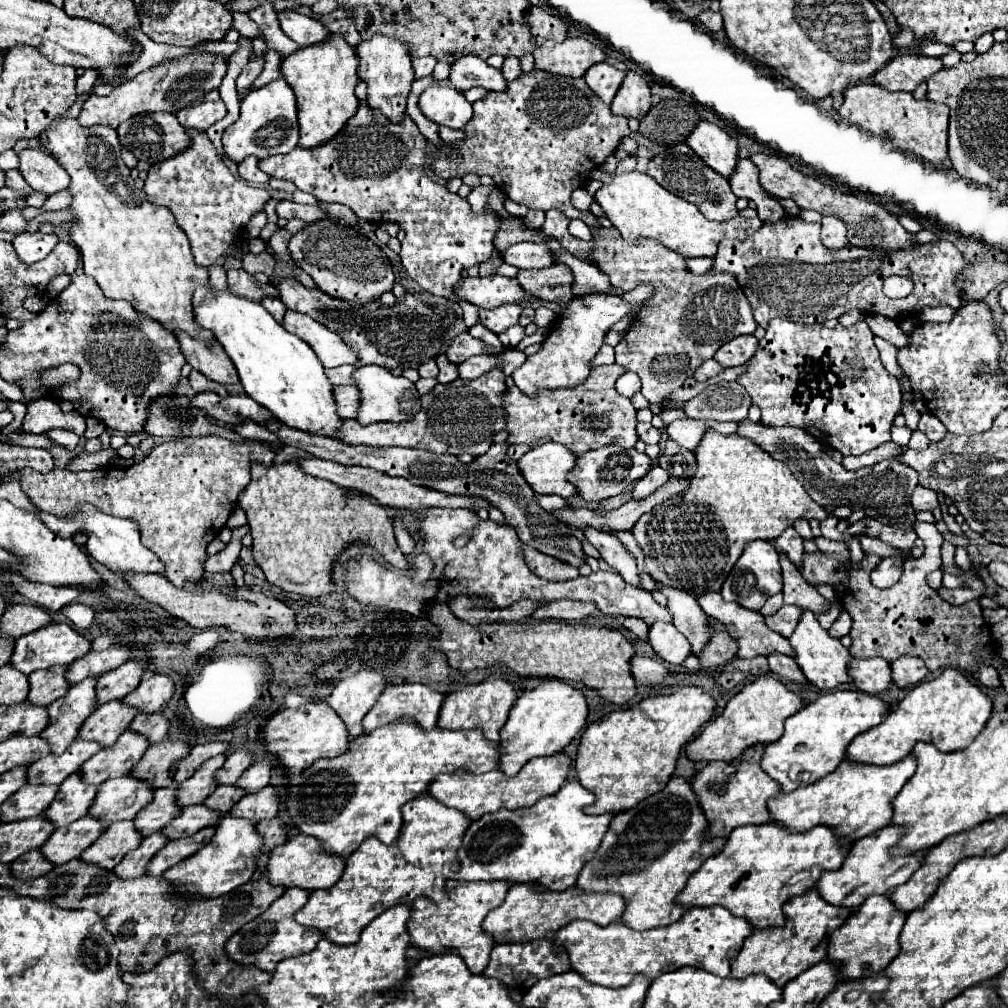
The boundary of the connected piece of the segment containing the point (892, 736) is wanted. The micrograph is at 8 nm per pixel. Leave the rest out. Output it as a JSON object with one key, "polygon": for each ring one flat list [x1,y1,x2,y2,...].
{"polygon":[[948,667,936,679,922,681,914,689,910,689,910,693,898,703,896,711,890,711,880,725,872,727,866,733,860,733,850,743,850,747,848,747,848,759,858,761,858,763,890,765,890,763,896,763,896,761,904,759,914,749,914,745,918,741,934,743,940,751,958,751,958,749,964,749,966,745,970,745,978,737,978,733,988,723,990,713,992,713,992,701,990,701,990,697,976,683,972,683,966,675,962,675,958,669]]}

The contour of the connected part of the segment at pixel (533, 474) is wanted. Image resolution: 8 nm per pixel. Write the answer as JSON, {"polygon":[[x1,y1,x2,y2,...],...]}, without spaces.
{"polygon":[[544,443,532,447,518,459,518,467,530,487,540,495,560,495,564,499,576,495,576,487,566,481,570,467,574,467,576,455,562,443]]}

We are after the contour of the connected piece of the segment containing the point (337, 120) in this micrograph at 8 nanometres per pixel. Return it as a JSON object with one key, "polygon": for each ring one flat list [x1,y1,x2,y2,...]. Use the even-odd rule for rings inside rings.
{"polygon":[[330,33,326,41,300,47,282,59,280,73,292,87,298,101,298,123,300,123,300,147,314,147,330,141,344,123,356,113,358,99,354,87,358,83,358,55,350,47,342,33]]}

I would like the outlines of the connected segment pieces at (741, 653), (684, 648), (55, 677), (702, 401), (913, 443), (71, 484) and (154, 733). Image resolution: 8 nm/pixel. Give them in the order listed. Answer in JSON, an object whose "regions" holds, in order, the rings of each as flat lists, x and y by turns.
{"regions":[[[708,591,706,595,700,595,698,597,698,603,700,603,700,607,704,609,704,613,708,617,718,619,728,629,728,635,738,643,738,657,770,655,772,651,778,651,778,653,784,653,784,655,790,655,792,657,792,647,790,647,788,639,782,637,782,635,778,635,778,633,774,633,774,631,770,631,764,625,764,617,758,611,744,609,738,603,726,603,720,593,712,593,712,591]],[[652,623,648,631,648,643,664,661,672,665,682,665,690,655,688,639,672,623]],[[50,667,46,671,34,671,34,675,28,675,28,701,34,705,50,705,52,701,66,695,66,691,70,689,70,683,66,681,66,671,68,667]],[[718,381,690,399,684,407,690,419,744,421,752,401,736,381]],[[914,431,912,433,912,439,910,439,910,443,908,443,908,449,926,449,930,445,930,441,928,441,928,437,922,433,922,431]],[[218,435,186,439,186,441,168,441,150,451,150,455,132,467,108,467,98,471,68,471,68,469,54,469,46,475,24,469,20,471,20,481,24,493,38,505,42,511,50,511,54,515,68,515,74,511,78,503,92,503,94,507,106,511,108,515,128,517,138,523,142,545,148,547,164,565,164,577,174,583,174,587,182,589,186,583,200,581,204,573,206,561,206,545,220,533,226,525,230,513,236,507,238,493,250,483,250,461,252,453,258,453,258,461,264,465,272,465,276,451,268,449,266,443,260,441,244,441,236,443,230,439,222,439]],[[160,711,154,713,154,715,140,713,140,715,130,723,130,729,136,731,136,733,146,735,150,743,158,743,158,741,162,741,162,739,168,735,170,721,168,721]]]}

